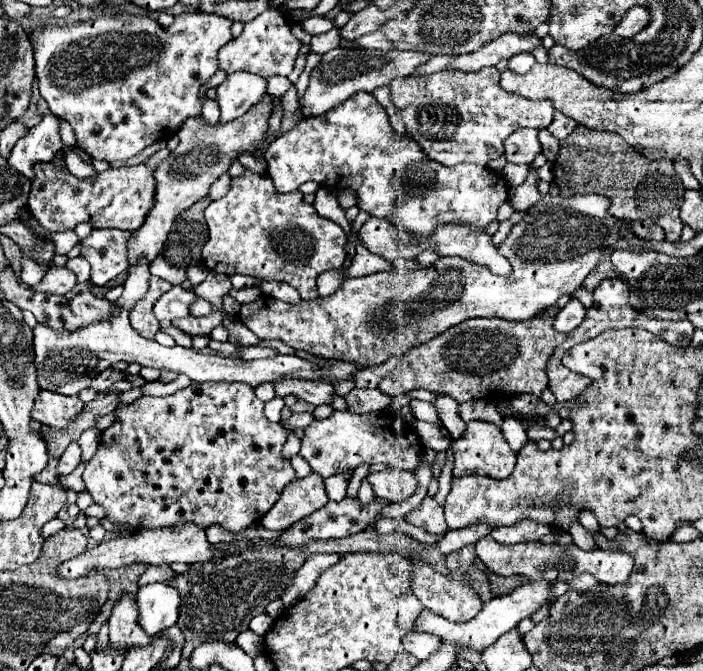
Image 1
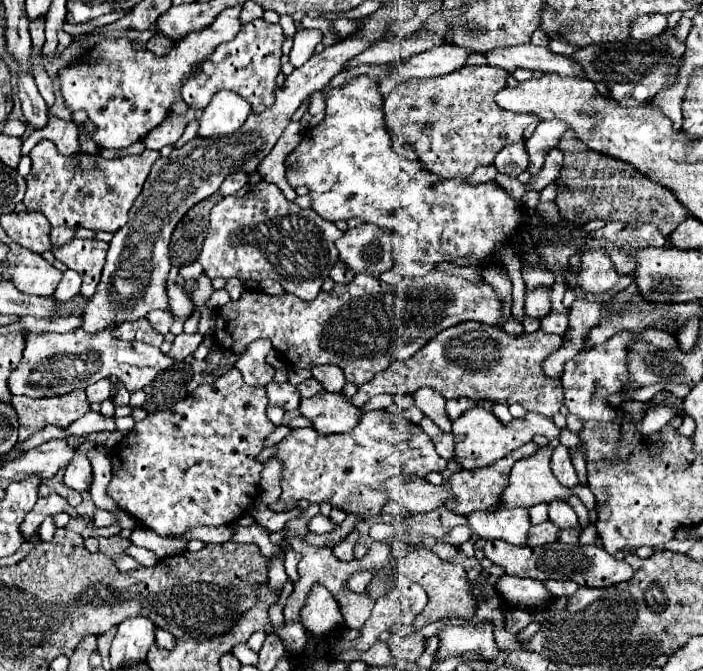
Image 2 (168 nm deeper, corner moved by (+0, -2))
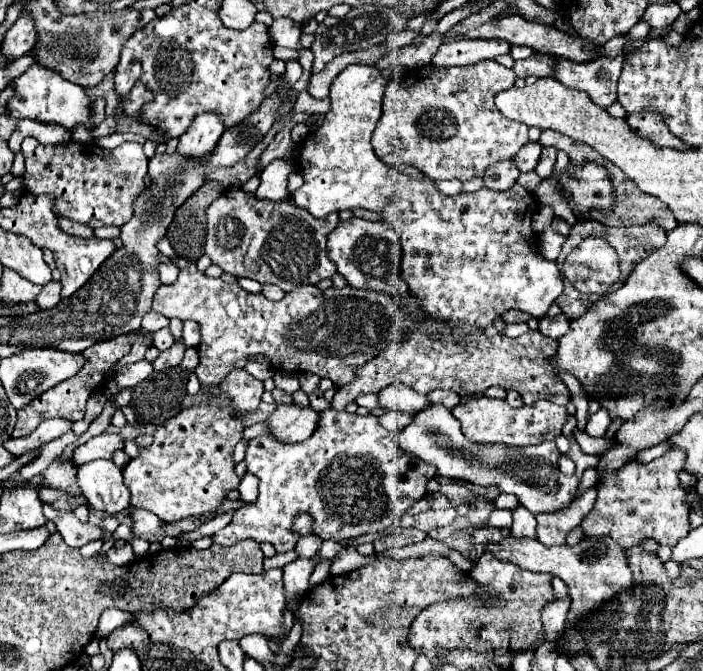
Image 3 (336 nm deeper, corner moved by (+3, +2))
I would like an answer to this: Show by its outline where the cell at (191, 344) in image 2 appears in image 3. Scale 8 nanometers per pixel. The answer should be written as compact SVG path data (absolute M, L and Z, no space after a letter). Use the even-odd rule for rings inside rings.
M181 340L181 342L175 342L169 350L161 352L161 354L157 356L157 360L153 362L153 370L167 370L167 368L171 368L171 366L181 364L181 360L183 360L183 352L185 352L185 344L183 344L183 340Z

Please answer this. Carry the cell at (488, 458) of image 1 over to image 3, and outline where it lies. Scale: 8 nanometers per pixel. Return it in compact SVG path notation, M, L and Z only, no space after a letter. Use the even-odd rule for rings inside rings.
M487 396L461 400L461 404L455 406L451 412L461 422L463 434L471 442L505 442L511 446L527 446L541 444L545 440L555 440L561 434L561 428L569 416L565 406L557 406L547 400L525 404L521 408L511 408L505 400L493 400Z

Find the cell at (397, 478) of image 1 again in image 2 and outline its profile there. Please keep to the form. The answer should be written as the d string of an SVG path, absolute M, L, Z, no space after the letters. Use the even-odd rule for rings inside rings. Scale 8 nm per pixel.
M400 474L396 478L388 478L388 482L384 482L384 490L388 492L390 500L400 502L410 514L430 512L440 502L446 502L450 498L446 488L434 486L414 474Z

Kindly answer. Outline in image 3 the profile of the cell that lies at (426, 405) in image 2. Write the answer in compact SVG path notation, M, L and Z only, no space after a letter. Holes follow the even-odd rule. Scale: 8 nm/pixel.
M405 384L385 386L385 390L381 390L377 396L379 396L379 408L403 412L411 416L421 412L425 406L429 406L429 400L425 394L419 394Z

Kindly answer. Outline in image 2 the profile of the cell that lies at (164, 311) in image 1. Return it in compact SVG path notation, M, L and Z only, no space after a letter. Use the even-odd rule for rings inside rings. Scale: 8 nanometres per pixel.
M152 310L152 314L148 314L148 320L160 334L166 334L174 322L174 314L170 310Z

